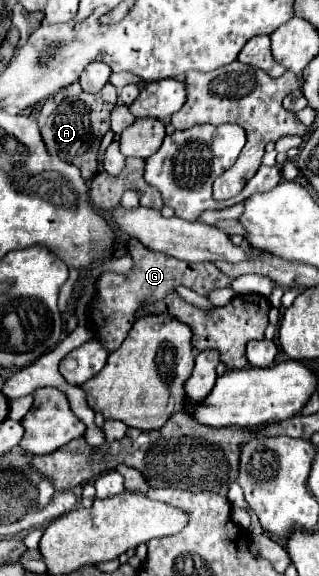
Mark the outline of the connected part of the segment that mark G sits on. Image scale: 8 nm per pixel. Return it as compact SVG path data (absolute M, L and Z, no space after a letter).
M133 239L129 241L129 256L133 258L133 268L129 272L125 272L125 274L103 272L99 276L97 298L93 300L93 306L91 306L93 308L93 320L91 320L93 330L109 352L117 350L121 346L121 342L125 340L127 332L131 330L135 312L147 302L165 298L169 292L173 292L175 286L179 286L179 284L187 286L203 296L207 296L213 288L231 286L231 278L225 276L223 272L219 272L213 262L199 262L199 264L183 262L183 260L171 258L167 254L147 250L139 242L133 242Z

